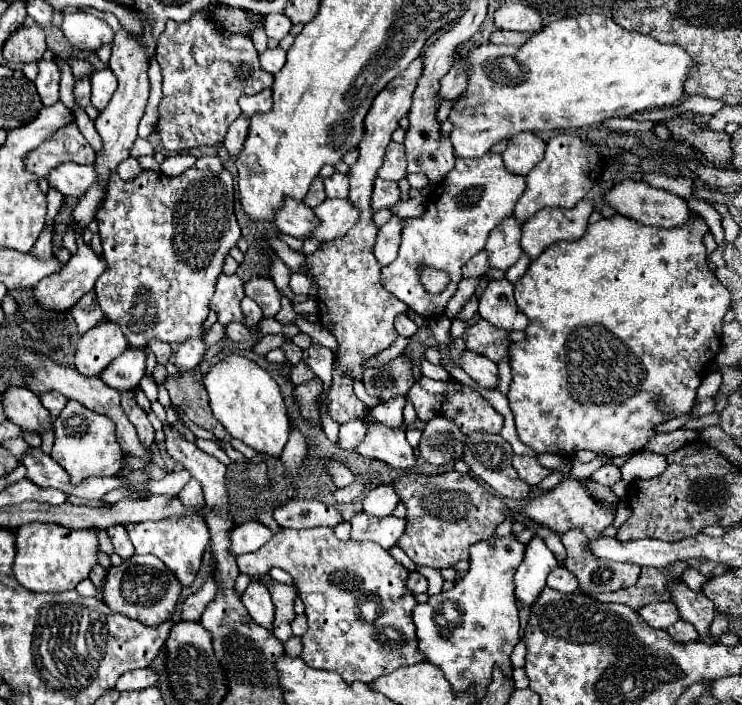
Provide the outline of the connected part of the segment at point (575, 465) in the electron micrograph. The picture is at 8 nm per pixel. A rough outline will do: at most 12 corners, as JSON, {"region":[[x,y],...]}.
{"region":[[604,455],[589,463],[572,460],[570,477],[588,479],[606,463]]}

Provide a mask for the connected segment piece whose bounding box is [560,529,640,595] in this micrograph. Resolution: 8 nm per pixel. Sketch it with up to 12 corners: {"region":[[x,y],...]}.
{"region":[[580,529],[560,535],[582,593],[636,583],[640,567],[592,557]]}

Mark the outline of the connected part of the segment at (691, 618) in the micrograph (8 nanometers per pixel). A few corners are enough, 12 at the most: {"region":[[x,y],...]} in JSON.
{"region":[[680,581],[672,601],[680,617],[696,627],[700,641],[714,641],[716,607],[704,593]]}

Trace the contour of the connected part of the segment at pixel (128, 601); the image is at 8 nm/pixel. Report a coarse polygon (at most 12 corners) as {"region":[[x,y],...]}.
{"region":[[158,557],[110,567],[102,601],[156,627],[182,585]]}

